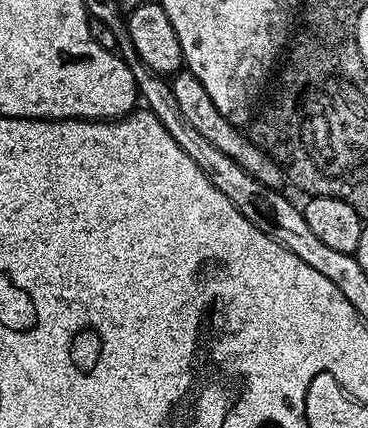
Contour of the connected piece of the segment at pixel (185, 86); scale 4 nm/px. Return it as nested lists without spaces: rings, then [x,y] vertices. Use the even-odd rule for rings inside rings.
[[[179,71],[173,74],[169,84],[173,95],[176,97],[181,114],[192,123],[193,130],[200,131],[214,147],[234,160],[244,171],[250,173],[263,185],[270,189],[278,189],[282,185],[280,183],[284,181],[284,173],[278,162],[262,152],[250,140],[249,136],[232,123],[228,123],[228,119],[224,119],[224,115],[220,115],[220,111],[216,111],[216,103],[212,103],[212,99],[208,99],[208,91],[204,91],[204,86],[201,85],[200,79],[196,79],[196,75],[192,75],[189,71]]]

